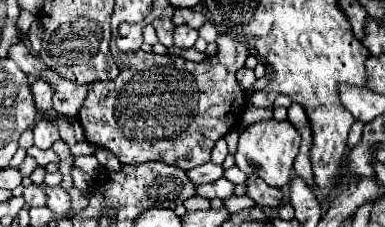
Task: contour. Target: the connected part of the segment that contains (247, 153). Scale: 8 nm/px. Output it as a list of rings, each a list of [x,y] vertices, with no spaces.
[[[258,121],[254,125],[248,125],[244,133],[240,135],[238,141],[238,151],[236,151],[236,165],[246,173],[246,175],[258,175],[262,177],[268,185],[282,189],[292,181],[292,165],[298,155],[300,147],[300,133],[290,121]]]

